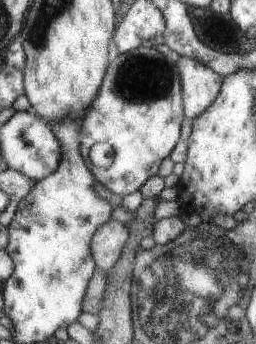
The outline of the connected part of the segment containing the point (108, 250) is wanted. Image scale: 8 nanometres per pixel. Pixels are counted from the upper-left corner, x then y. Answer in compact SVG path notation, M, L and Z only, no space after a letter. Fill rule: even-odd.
M110 220L100 226L91 241L91 248L99 269L109 272L115 266L115 261L120 257L128 238L129 230L123 223Z

